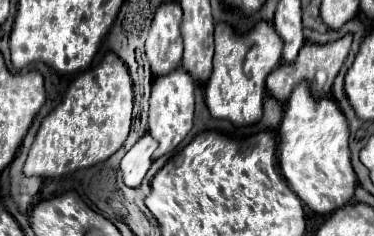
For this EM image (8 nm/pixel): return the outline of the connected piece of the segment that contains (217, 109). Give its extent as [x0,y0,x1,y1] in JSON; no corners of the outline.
[205,21,283,125]

